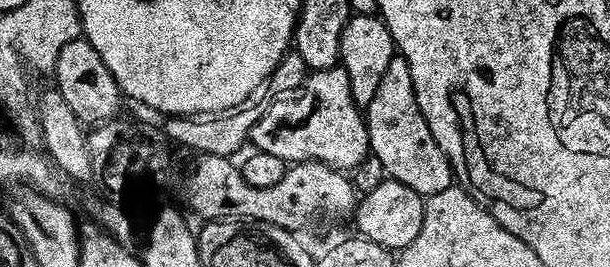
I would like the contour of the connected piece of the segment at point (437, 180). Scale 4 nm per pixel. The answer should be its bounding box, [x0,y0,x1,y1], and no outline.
[364,54,454,198]

